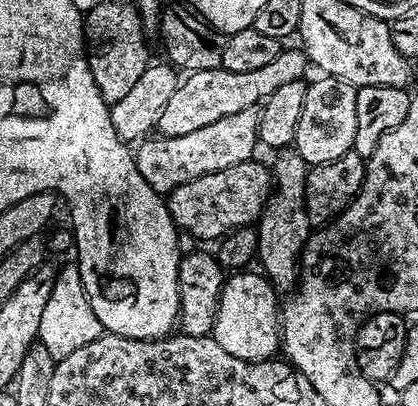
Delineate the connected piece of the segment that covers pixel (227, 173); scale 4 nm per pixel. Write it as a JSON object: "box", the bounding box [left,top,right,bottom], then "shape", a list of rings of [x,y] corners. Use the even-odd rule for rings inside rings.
{"box":[167,162,274,241],"shape":[[[256,162],[239,163],[218,173],[206,173],[167,192],[168,212],[177,228],[193,234],[199,241],[219,241],[239,227],[252,227],[268,204],[268,196],[274,187],[271,170]]]}

